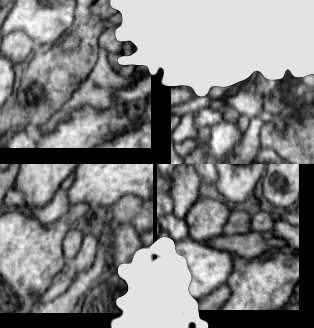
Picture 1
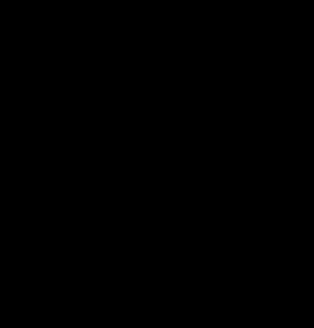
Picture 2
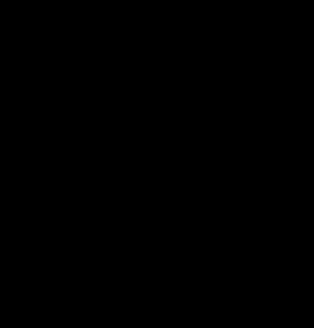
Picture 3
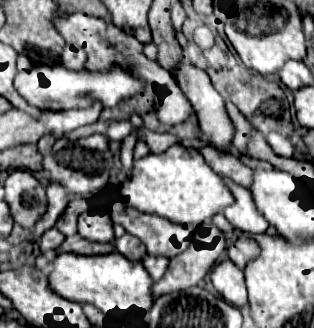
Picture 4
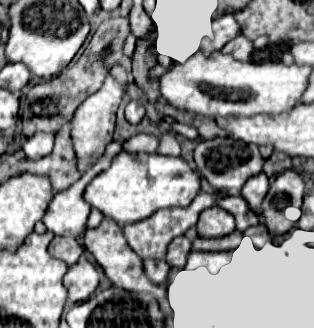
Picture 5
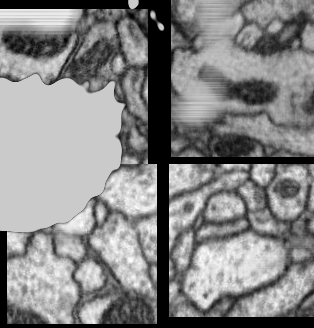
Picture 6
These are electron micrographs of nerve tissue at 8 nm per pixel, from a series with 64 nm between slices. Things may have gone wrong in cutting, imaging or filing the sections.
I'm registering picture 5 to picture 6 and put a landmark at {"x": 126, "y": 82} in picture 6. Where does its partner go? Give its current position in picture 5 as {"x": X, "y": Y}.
{"x": 139, "y": 71}

